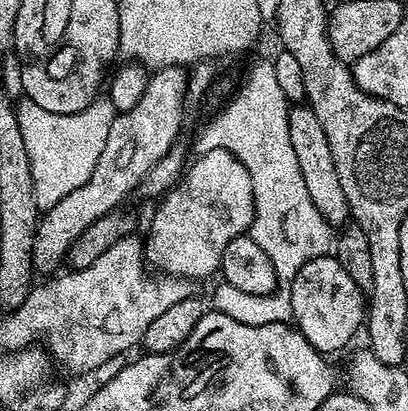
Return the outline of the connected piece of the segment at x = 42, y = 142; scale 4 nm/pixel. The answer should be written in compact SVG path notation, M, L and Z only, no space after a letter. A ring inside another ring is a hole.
M24 97L19 100L16 112L22 141L26 141L26 153L30 153L36 204L41 212L46 212L54 209L62 197L90 181L90 173L94 173L94 165L98 165L98 156L106 145L110 125L114 125L118 112L108 97L98 97L86 109L69 115L46 113L42 105L34 105L34 101Z

